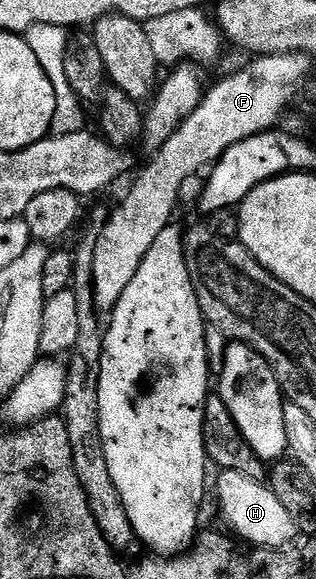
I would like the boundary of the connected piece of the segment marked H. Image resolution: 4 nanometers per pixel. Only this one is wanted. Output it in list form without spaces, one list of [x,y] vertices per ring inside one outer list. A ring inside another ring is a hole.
[[[221,471],[217,477],[217,501],[221,504],[221,513],[225,521],[245,541],[253,545],[265,545],[266,550],[282,549],[284,545],[298,536],[299,530],[295,519],[279,503],[279,499],[268,484],[247,479],[247,475],[239,475],[239,471]]]

